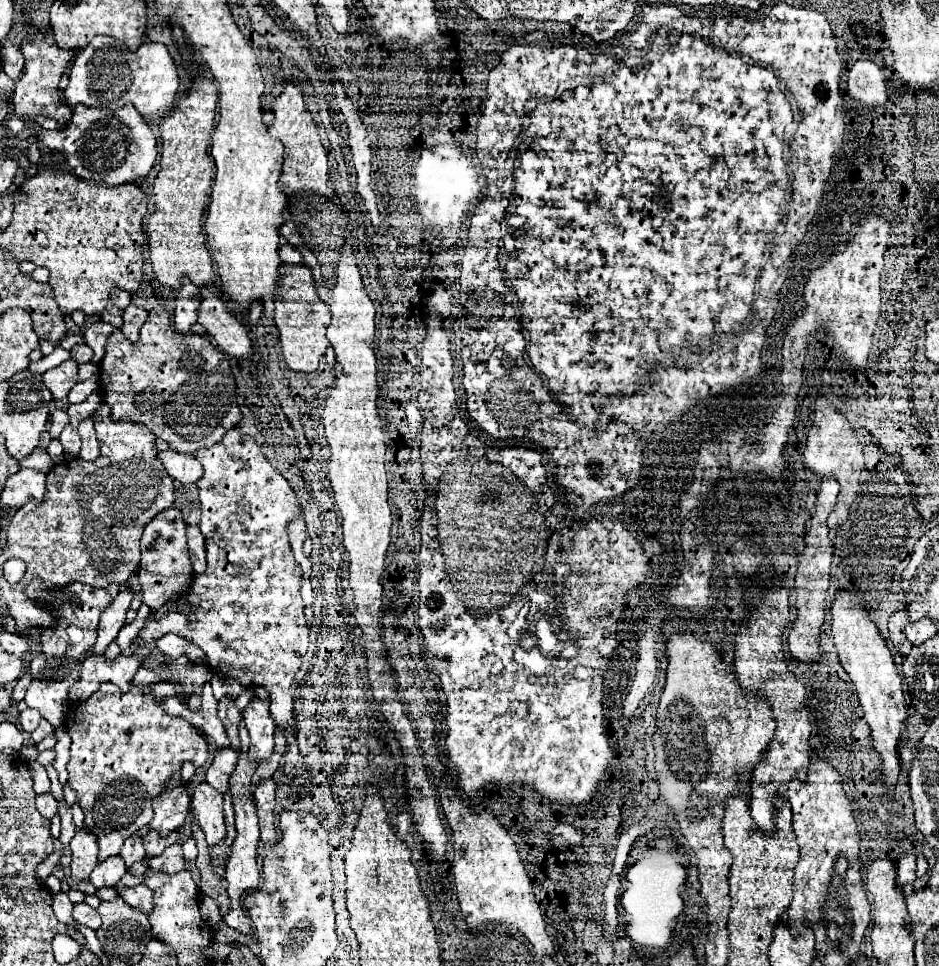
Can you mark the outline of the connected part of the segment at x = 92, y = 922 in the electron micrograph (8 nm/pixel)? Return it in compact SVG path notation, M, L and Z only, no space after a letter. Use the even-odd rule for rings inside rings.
M76 903L72 915L80 925L86 925L94 931L100 927L100 913L96 909L92 909L90 905L86 905L86 903Z

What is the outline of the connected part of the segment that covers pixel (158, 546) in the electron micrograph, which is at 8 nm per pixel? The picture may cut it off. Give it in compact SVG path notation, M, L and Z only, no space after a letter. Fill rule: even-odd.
M178 509L160 511L160 515L156 515L156 519L152 519L152 523L144 527L144 533L140 539L140 553L142 553L142 559L138 567L138 581L142 587L142 603L148 605L150 613L156 617L162 617L170 611L180 611L182 615L186 615L184 609L188 607L188 597L192 595L194 573L192 573L192 563L190 563L190 551L186 545L186 523Z

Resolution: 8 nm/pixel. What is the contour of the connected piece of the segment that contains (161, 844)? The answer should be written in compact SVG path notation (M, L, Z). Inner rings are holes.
M172 831L168 837L160 837L160 835L152 835L152 833L148 833L148 835L144 835L142 839L144 839L144 849L146 849L146 857L144 857L144 865L148 865L148 859L152 859L152 857L156 857L156 855L160 855L162 851L164 851L164 847L168 847L168 845L172 845L172 843L176 843L176 837L178 837L178 833L176 831Z

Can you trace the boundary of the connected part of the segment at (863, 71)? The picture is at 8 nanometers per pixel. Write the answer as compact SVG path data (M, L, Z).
M858 59L848 71L848 95L858 101L858 107L884 107L888 103L884 71L870 59Z

